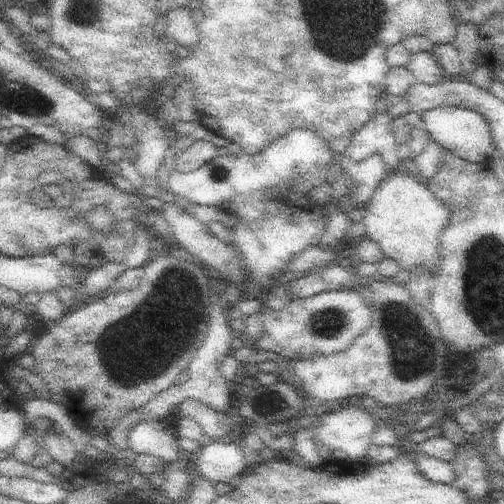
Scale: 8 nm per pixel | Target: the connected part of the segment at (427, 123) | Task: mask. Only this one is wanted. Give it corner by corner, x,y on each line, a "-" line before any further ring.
452,105
434,107
421,115
424,128
431,138
446,151
457,154
460,158
473,163
489,163
489,160
497,154
493,134
486,117
474,110

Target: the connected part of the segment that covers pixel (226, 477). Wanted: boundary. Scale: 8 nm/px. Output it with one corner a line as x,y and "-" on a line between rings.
206,440
198,454
192,458
192,468
193,472
200,473
214,484
240,478
247,471
242,444

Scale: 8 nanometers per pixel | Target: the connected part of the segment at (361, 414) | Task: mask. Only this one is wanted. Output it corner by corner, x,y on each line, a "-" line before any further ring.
348,407
325,413
318,426
305,431
314,443
332,450
340,449
350,456
350,460
366,459
372,443
372,434
380,425
372,418
373,410

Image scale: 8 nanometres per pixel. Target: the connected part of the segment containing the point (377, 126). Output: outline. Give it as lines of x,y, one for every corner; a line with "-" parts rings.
384,94
377,100
377,113
354,135
344,152
345,156
360,162
378,153
385,162
387,172
395,174
404,162
397,155
398,142
392,132
393,118
389,108
390,104
398,101
404,101
404,98

